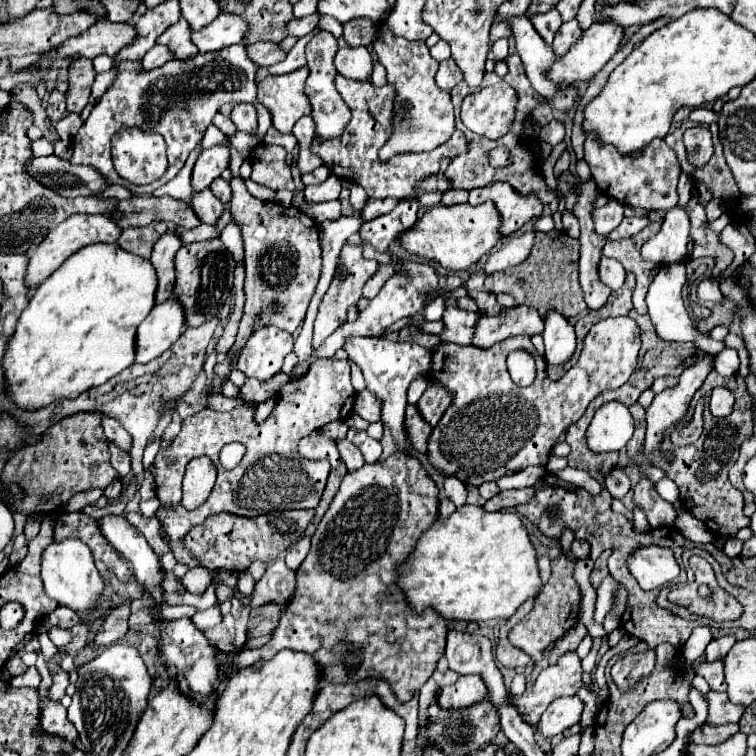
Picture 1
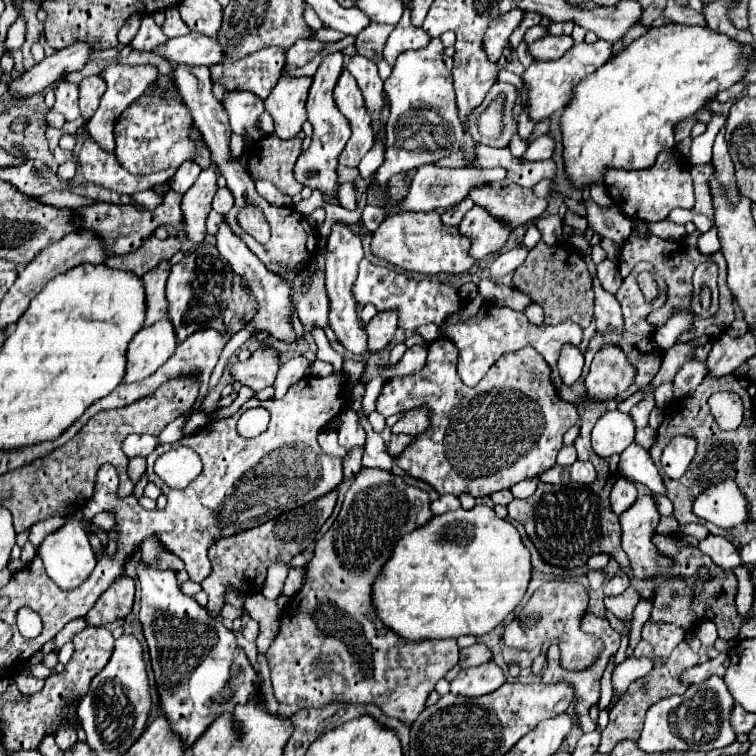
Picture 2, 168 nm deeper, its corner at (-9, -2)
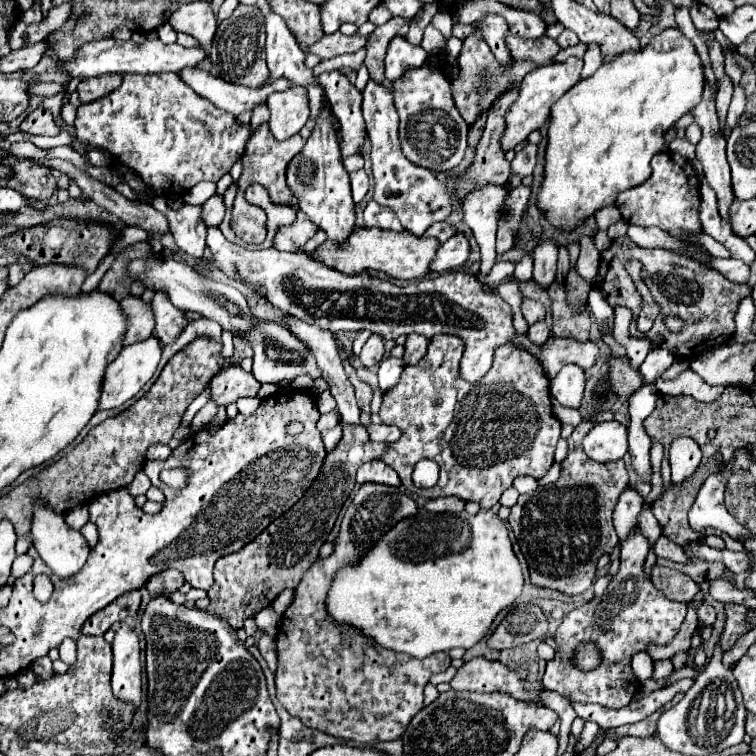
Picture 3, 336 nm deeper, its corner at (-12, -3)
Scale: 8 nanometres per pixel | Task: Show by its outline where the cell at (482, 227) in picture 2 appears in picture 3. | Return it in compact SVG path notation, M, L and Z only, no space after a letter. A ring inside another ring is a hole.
M464 232L454 234L450 240L446 240L436 254L436 260L432 262L432 272L446 272L446 270L454 270L460 268L462 264L466 264L466 260L470 258L470 242L468 236Z

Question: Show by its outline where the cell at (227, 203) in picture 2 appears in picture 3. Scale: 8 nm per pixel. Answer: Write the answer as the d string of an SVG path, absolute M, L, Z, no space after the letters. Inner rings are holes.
M214 194L202 204L202 220L206 222L206 226L218 226L224 220L224 214L226 206L224 206L224 196L220 194Z

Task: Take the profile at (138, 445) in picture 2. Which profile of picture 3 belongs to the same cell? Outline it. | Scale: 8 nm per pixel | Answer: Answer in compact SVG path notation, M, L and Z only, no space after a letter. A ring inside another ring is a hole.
M152 444L146 452L148 460L166 460L170 456L170 446L168 444Z

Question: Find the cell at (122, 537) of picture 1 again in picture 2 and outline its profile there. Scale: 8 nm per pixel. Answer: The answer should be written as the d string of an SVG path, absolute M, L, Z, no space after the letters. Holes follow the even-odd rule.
M139 563L137 575L141 583L139 621L149 645L161 715L169 721L173 735L189 749L217 715L259 697L259 675L245 657L235 633L221 617L211 617L193 597L183 595L173 571L149 569Z

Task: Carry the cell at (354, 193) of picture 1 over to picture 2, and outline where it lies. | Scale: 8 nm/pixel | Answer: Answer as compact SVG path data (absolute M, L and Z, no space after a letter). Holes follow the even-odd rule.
M375 143L373 145L373 149L361 159L361 163L359 163L359 173L361 173L361 177L363 179L369 179L377 169L379 169L379 165L383 163L383 149L381 149L383 145L379 145L379 143Z

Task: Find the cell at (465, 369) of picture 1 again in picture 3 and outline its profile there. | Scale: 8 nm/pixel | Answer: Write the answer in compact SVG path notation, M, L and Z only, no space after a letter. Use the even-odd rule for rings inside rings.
M436 334L436 336L430 340L430 346L428 346L428 352L426 352L424 360L420 360L420 364L416 364L416 366L406 366L404 372L402 372L402 376L400 376L400 380L398 380L398 384L396 384L394 388L390 388L390 390L384 392L382 406L380 406L382 424L396 424L396 426L400 426L402 438L400 438L398 442L392 442L390 448L388 448L388 452L386 452L380 460L388 462L388 466L392 466L392 468L398 472L398 476L400 476L404 488L406 488L408 492L412 492L412 494L426 496L426 498L458 496L460 500L466 500L466 502L468 502L468 500L478 502L478 504L482 506L482 510L488 510L488 508L492 508L494 504L498 504L502 492L512 486L514 478L518 478L518 476L532 476L532 478L538 480L538 478L542 478L542 476L550 470L550 466L554 464L556 442L560 440L560 434L562 434L562 422L552 414L552 404L550 404L550 380L544 376L544 370L542 370L540 362L538 362L532 354L528 354L528 352L524 352L522 348L516 348L516 346L512 346L512 344L506 344L504 348L498 348L498 350L496 350L494 366L492 366L490 372L484 376L484 380L480 380L480 384L468 384L468 382L464 382L464 380L460 378L460 374L458 374L458 364L460 364L463 350L464 343L458 336ZM424 458L434 460L434 462L440 466L440 478L438 478L436 486L432 486L432 488L416 488L414 482L412 482L414 466L416 466L416 462L420 462L420 460L424 460Z

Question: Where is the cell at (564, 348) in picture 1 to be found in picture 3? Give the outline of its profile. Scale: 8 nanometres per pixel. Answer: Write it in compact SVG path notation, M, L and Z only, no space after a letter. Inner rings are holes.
M566 364L556 376L556 380L550 382L550 390L562 406L578 408L582 400L584 384L586 384L584 370L578 364Z

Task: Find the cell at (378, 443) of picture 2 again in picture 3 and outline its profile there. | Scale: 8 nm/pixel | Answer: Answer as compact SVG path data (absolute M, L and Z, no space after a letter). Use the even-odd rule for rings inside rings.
M370 460L358 468L358 484L364 482L378 482L378 484L388 484L388 486L400 486L400 478L392 466L384 464L382 460Z

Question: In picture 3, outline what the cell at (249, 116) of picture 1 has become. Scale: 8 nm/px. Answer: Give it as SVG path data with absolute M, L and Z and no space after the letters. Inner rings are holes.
M184 68L184 72L180 72L180 78L196 94L210 100L216 108L230 112L234 116L238 116L246 110L254 110L256 106L262 106L272 92L284 91L293 86L290 82L286 82L286 78L282 77L276 84L262 86L262 88L250 88L250 86L226 82L222 78L216 78L208 72L196 70L196 68Z

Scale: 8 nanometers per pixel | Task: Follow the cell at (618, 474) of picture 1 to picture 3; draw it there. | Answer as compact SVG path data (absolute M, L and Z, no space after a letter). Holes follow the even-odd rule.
M626 488L620 494L616 508L614 508L614 516L612 516L616 534L620 540L624 540L632 532L632 528L638 524L638 514L642 510L642 502L644 502L642 496L634 488Z

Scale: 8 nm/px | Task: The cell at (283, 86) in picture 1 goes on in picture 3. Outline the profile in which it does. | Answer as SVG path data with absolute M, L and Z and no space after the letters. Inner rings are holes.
M292 86L284 92L274 92L268 96L270 110L270 130L276 140L286 140L302 130L310 116L308 92L302 86Z

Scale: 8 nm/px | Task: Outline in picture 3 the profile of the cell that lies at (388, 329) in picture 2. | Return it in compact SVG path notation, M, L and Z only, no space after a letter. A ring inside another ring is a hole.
M372 334L368 338L368 342L364 344L362 352L360 352L360 360L362 360L362 366L370 368L374 364L378 364L382 358L384 358L384 352L386 352L386 346L384 346L384 338L380 334Z

